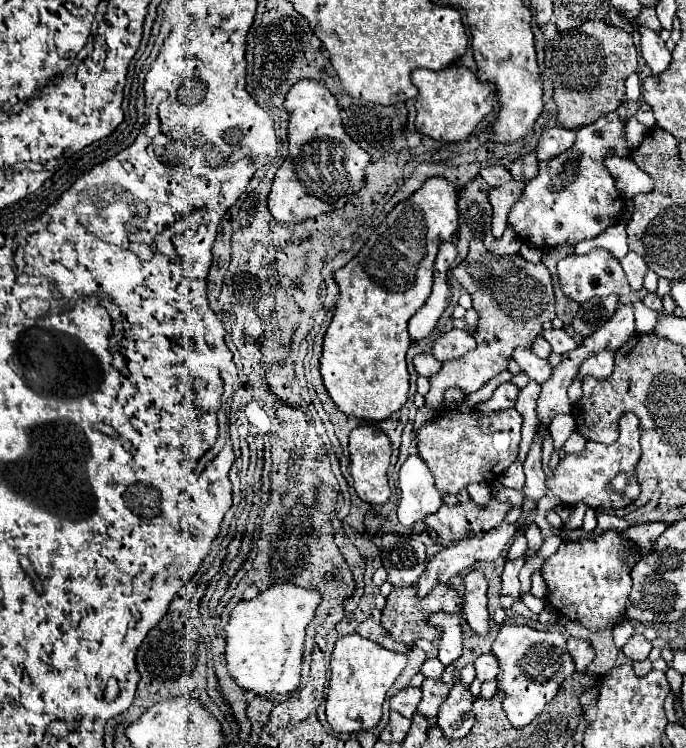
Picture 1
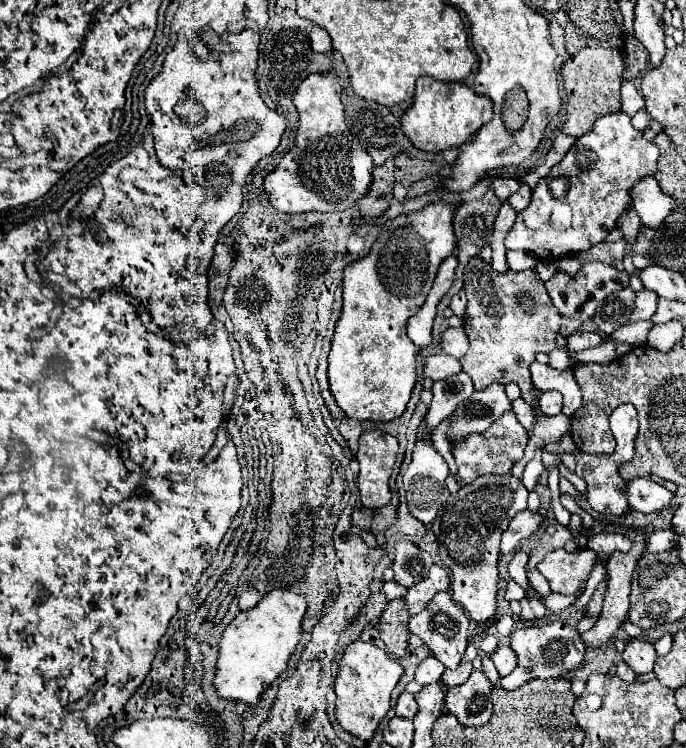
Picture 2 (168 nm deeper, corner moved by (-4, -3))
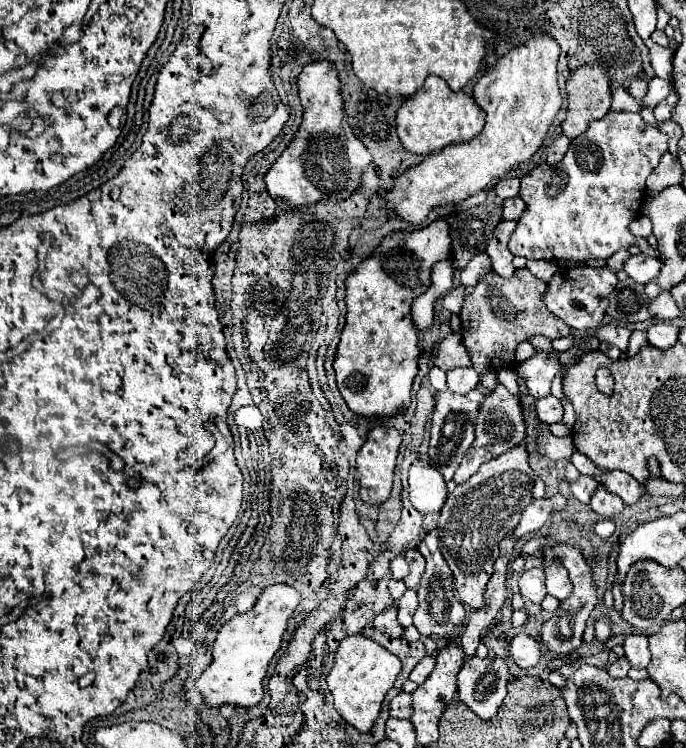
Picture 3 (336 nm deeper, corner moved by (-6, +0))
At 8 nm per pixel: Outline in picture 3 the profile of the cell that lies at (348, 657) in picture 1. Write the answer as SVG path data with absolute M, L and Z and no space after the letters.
M347 636L341 640L333 668L327 676L327 686L335 698L335 710L359 732L369 732L379 716L385 694L393 688L395 678L401 672L401 660L365 636Z

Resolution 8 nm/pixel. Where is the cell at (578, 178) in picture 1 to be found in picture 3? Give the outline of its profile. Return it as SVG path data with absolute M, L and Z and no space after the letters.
M609 112L601 120L593 120L581 136L571 140L569 150L557 164L539 164L521 180L521 198L527 204L523 216L517 220L517 228L509 240L513 256L527 260L591 260L609 258L617 250L629 244L639 244L649 256L660 258L659 252L649 248L647 240L635 238L629 230L629 222L639 216L643 188L647 176L659 164L659 158L667 152L667 134L643 122L635 112Z

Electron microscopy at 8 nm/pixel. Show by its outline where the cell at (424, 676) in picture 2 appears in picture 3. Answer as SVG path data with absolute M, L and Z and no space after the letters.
M423 658L415 668L413 668L413 672L409 674L409 680L413 680L415 684L423 684L425 680L427 680L427 676L431 674L431 670L433 670L433 666L435 666L435 660L433 658Z

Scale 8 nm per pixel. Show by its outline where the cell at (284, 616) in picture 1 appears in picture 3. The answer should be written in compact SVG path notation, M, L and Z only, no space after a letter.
M273 584L265 588L249 612L237 614L235 618L223 624L213 642L213 662L201 676L189 678L185 682L183 696L191 700L191 696L201 694L207 706L255 706L263 698L265 672L269 668L271 658L281 646L287 620L291 618L297 604L299 592L289 584Z

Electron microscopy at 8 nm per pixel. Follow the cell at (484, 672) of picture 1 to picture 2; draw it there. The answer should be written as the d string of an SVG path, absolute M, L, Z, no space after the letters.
M507 645L497 647L497 651L491 655L491 661L495 663L495 667L497 667L501 677L507 677L515 669L515 665L517 665L517 657L515 657L513 651L509 651Z

